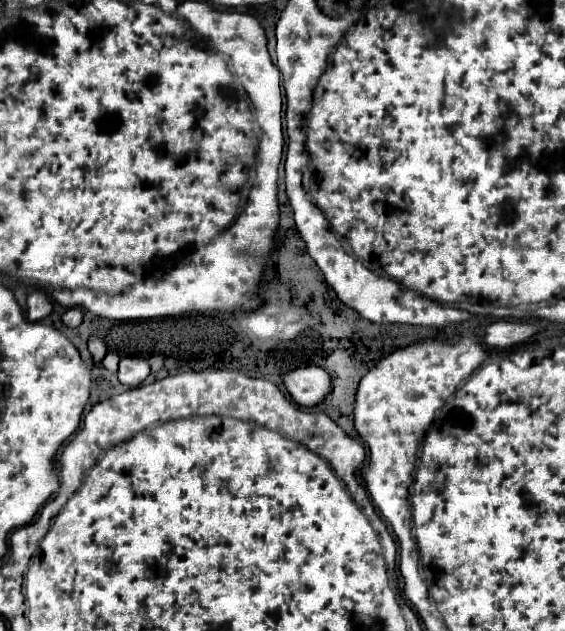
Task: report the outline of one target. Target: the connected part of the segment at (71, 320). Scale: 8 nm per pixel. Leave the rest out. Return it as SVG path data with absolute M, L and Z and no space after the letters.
M70 308L70 310L66 310L64 316L62 316L62 322L64 322L64 326L68 326L68 328L80 326L80 324L82 324L82 310L80 310L80 308Z

